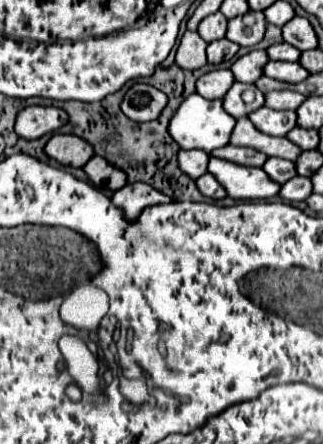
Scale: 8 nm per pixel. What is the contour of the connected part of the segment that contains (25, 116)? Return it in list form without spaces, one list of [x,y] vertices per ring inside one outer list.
[[[28,106],[18,112],[16,134],[26,140],[42,138],[44,134],[56,132],[68,122],[68,114],[56,106]]]

